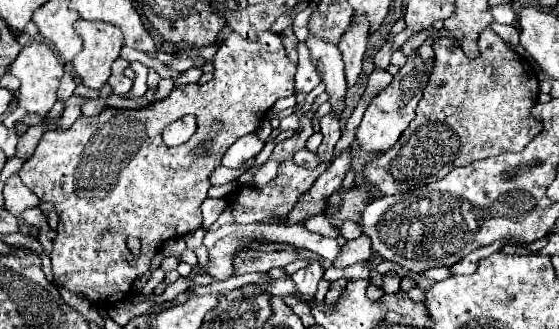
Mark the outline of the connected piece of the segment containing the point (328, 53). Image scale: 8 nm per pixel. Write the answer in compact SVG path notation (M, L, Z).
M309 33L309 37L307 37L307 47L311 49L311 57L317 67L317 73L325 81L327 93L331 95L329 103L333 105L333 113L337 117L341 117L341 111L345 109L343 99L347 93L347 81L345 81L345 73L343 73L341 53L335 43L325 41L313 33Z

